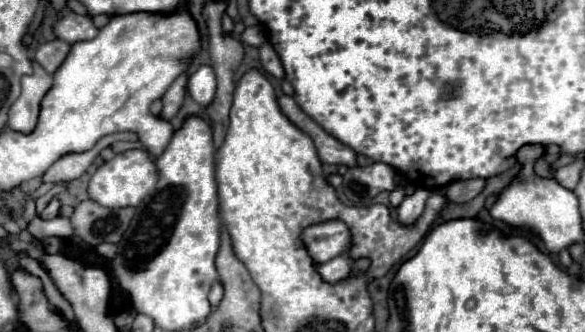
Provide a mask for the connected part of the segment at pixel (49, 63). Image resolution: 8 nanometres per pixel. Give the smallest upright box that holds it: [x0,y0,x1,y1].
[33,39,71,73]

